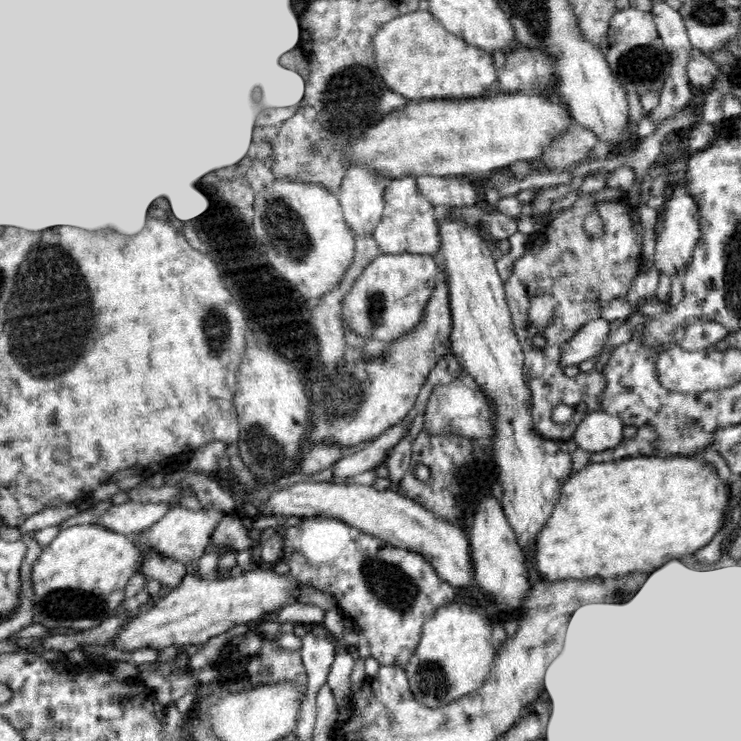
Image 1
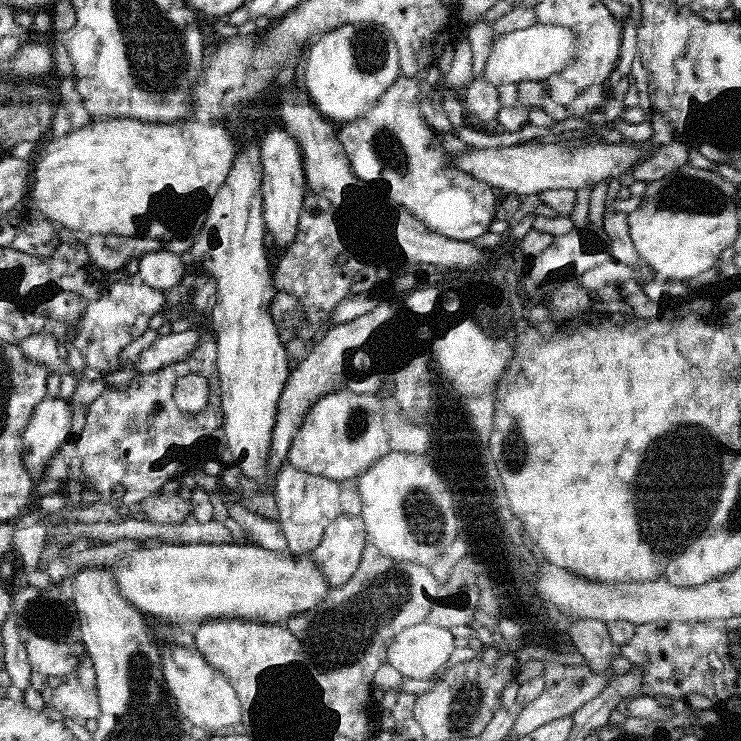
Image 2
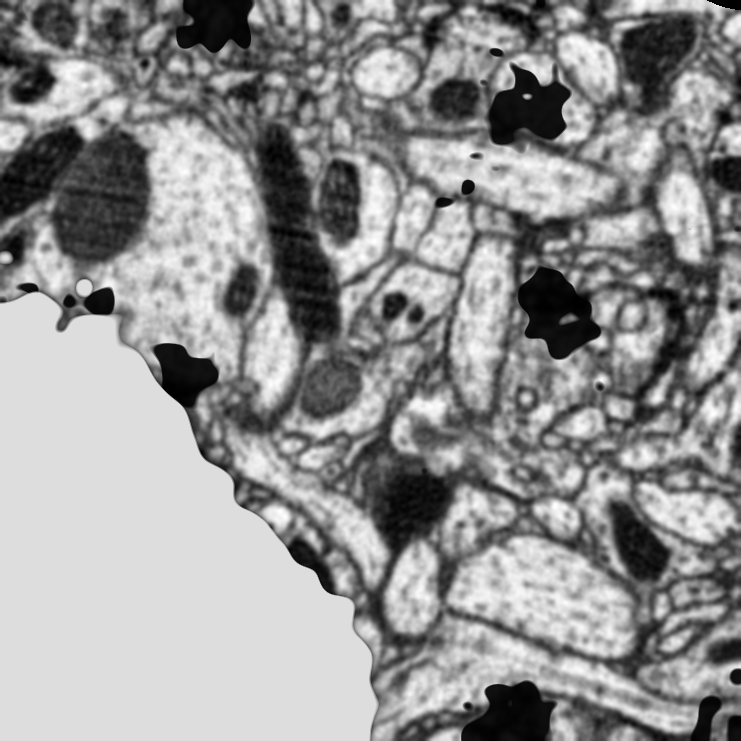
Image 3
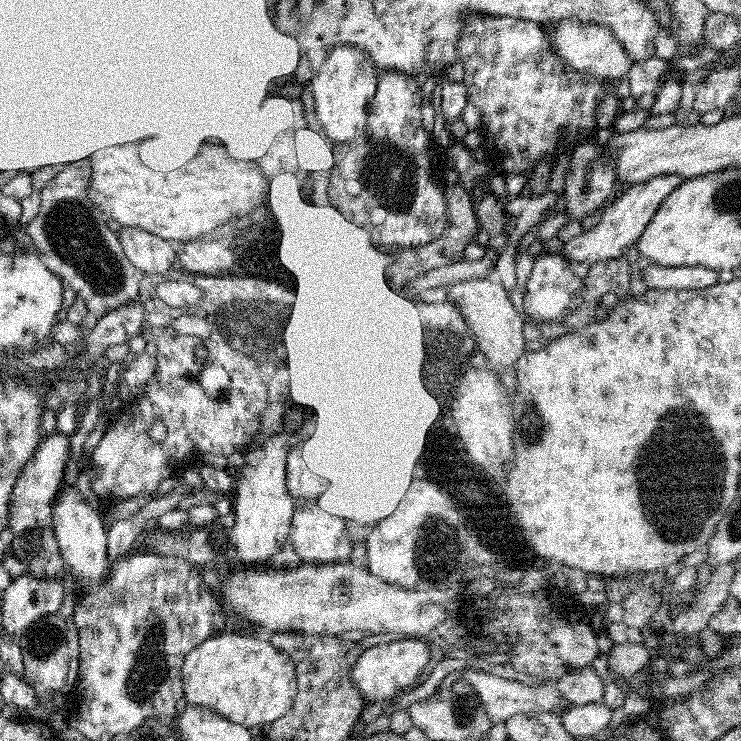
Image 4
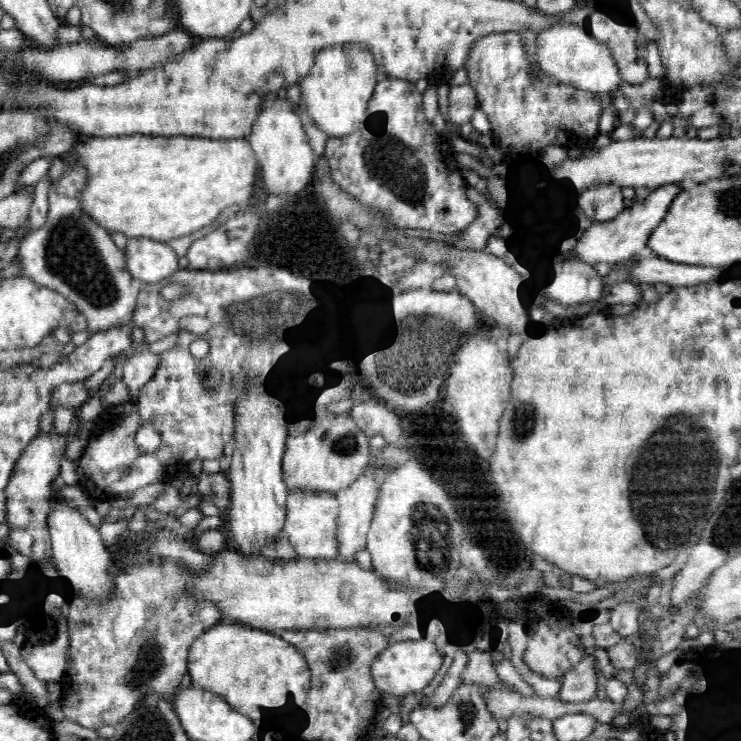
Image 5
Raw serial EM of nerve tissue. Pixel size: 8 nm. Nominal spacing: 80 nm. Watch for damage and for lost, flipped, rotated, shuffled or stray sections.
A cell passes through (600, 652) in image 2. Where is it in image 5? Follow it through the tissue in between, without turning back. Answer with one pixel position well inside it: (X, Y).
(579, 685)

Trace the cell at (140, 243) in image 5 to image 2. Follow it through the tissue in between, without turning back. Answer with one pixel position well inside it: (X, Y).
(163, 269)

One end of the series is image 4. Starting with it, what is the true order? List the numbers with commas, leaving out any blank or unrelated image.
4, 5, 3, 1, 2

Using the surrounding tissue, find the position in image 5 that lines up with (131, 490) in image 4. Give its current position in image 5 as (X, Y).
(121, 491)

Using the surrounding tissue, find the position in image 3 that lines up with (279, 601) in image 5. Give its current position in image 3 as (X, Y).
(499, 160)

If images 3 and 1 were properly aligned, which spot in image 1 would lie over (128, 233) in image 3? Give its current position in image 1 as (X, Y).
(87, 335)

